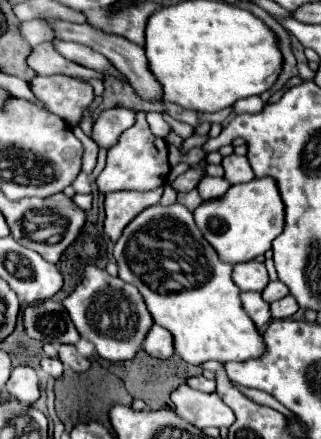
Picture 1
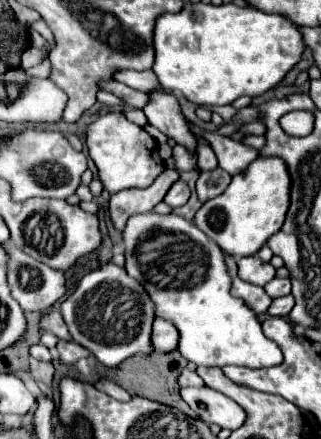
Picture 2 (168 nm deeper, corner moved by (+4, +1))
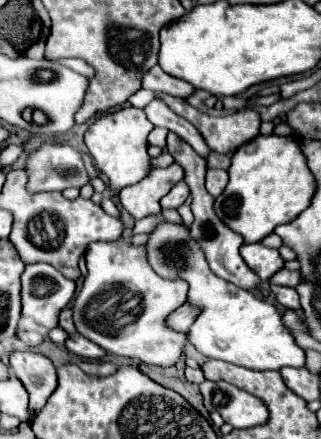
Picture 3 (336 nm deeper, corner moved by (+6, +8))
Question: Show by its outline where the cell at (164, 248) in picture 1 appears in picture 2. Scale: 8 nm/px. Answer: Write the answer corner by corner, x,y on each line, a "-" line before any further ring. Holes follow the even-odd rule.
156,211
138,213
132,215
126,223
126,229
122,231
124,241
124,255
126,255
126,271
130,277
134,277
150,295
154,303
156,317
162,317
176,325
180,331
180,343
178,351
184,359
196,363
196,365
208,365
208,367
226,367
226,365
240,365
250,369
260,367
274,367
282,361
280,347
264,337
258,317
244,305
244,301
234,299
230,295
232,277
226,267
226,257
208,235
204,235
196,223
176,215
160,215

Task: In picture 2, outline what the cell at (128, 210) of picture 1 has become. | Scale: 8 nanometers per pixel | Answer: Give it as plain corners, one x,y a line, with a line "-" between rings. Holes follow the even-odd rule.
168,167
168,169
164,169
164,173
160,173
156,177
156,181
148,189
124,189
120,193
114,193
110,197
110,205
108,205
114,229
122,231
128,217
134,213
152,211
154,205
164,199
166,191
172,187
172,183
176,179
178,179
178,171

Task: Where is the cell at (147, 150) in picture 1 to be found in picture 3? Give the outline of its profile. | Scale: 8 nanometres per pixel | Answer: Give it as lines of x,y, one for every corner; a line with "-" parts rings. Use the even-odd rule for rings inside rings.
128,106
128,108
120,108
112,114
106,114
102,118
98,118
86,132
86,146
90,148
90,154
96,162
96,168
108,176
108,186
112,190
122,190
126,186
138,184
142,178
148,176
148,134
154,126
150,124
150,120
144,116
144,110

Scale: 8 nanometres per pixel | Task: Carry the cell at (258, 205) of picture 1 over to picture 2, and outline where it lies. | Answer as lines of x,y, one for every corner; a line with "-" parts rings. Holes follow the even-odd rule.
256,159
250,163
248,171
232,177
232,183
222,195
206,201
198,209
194,221
224,253
232,257
254,255
276,231
280,231
288,211
288,187
290,179
282,159

